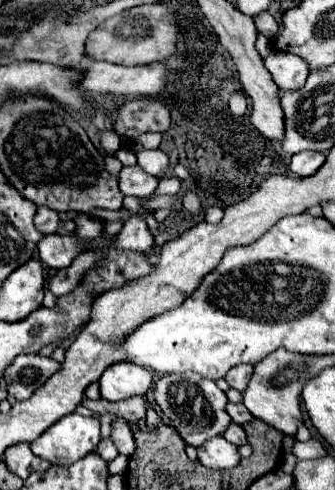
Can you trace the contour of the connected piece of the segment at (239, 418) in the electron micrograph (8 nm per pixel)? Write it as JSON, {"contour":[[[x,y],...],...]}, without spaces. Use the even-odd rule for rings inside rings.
{"contour":[[[227,403],[227,413],[229,413],[231,421],[235,421],[239,425],[243,425],[243,423],[253,419],[253,415],[247,411],[247,407],[243,403]]]}

